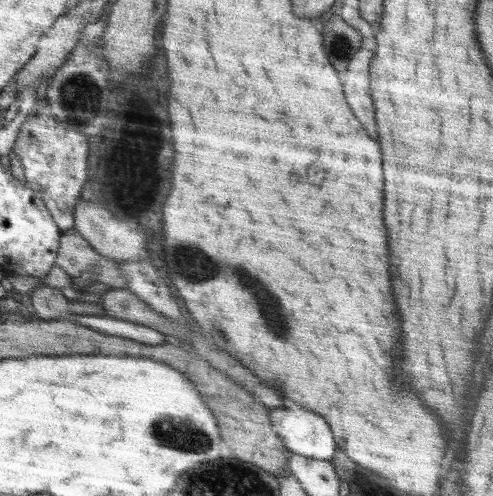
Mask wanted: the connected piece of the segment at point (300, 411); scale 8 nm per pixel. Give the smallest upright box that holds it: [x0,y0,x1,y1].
[268,404,338,461]

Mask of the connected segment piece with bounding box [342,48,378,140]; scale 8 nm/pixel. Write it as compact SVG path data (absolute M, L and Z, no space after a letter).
M358 49L348 61L348 68L344 72L342 82L344 82L346 100L348 100L350 108L352 108L352 112L364 124L364 128L368 130L368 136L378 140L374 104L372 104L372 96L370 96L370 88L368 88L372 57L374 57L372 50Z

